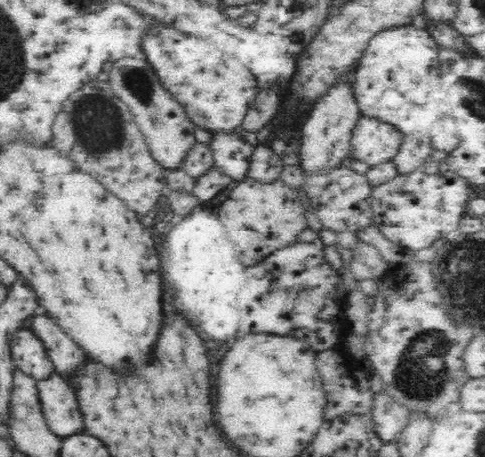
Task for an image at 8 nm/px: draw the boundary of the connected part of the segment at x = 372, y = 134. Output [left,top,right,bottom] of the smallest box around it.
[351,117,407,169]

